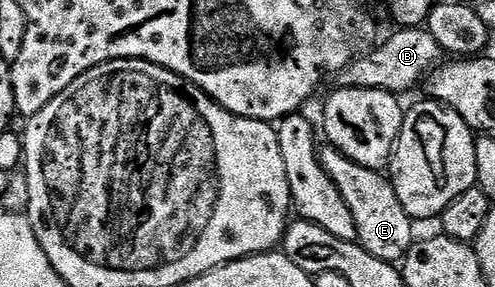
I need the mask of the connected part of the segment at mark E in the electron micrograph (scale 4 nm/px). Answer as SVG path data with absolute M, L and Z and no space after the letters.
M330 145L322 148L321 158L324 169L336 183L337 189L343 194L352 211L358 231L357 241L369 253L373 253L373 257L381 257L381 261L386 263L402 264L403 258L413 245L413 238L411 239L413 220L405 213L390 178L379 171L357 165Z

